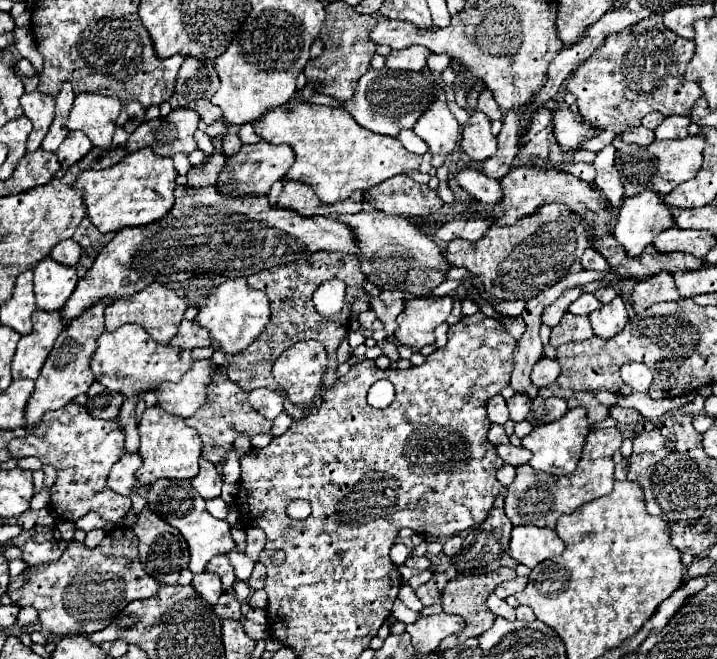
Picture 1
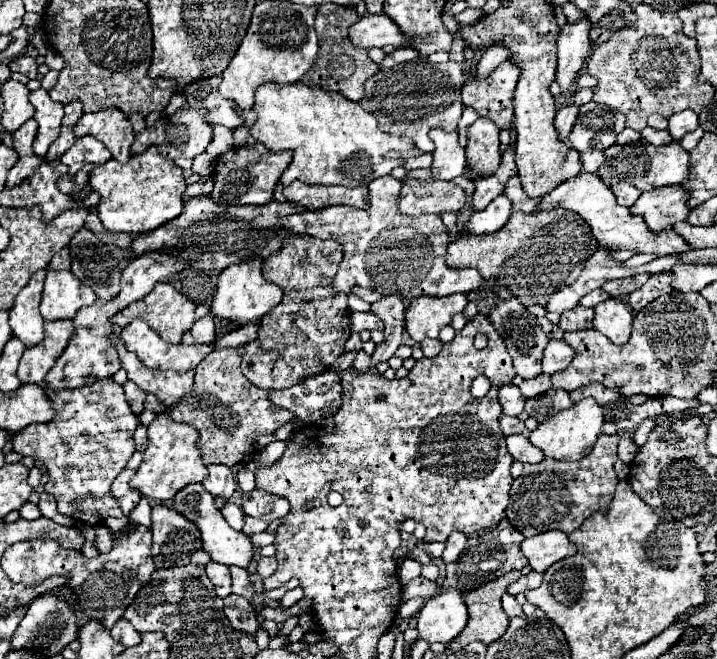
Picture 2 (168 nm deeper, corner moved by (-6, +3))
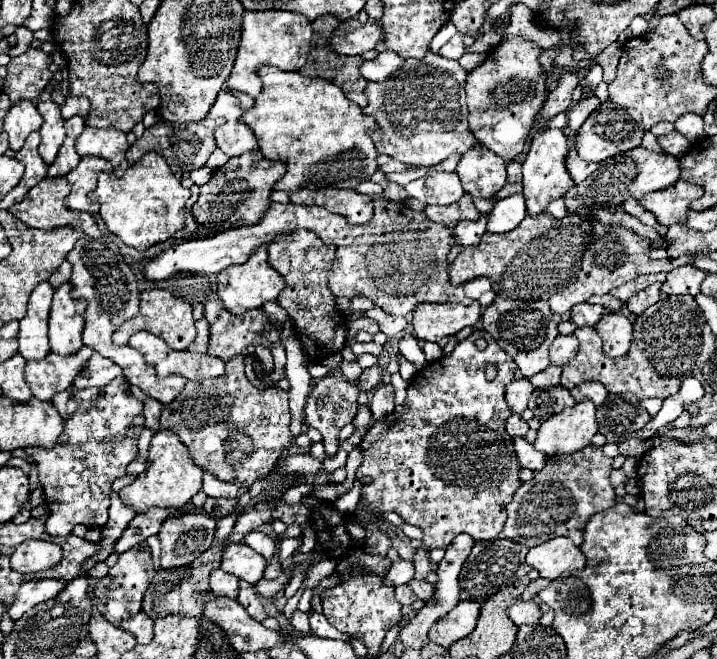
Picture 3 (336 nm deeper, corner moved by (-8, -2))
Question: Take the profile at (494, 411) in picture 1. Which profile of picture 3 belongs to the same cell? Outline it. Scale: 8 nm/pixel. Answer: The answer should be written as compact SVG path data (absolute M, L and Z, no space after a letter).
M528 378L514 380L506 386L506 402L514 414L522 414L528 406L530 394L534 392L534 386L528 382Z

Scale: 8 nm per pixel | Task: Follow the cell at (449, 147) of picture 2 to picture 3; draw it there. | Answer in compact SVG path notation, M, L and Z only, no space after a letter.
M436 172L412 180L404 186L404 190L408 192L408 196L418 198L422 204L452 204L464 194L458 174L448 172Z

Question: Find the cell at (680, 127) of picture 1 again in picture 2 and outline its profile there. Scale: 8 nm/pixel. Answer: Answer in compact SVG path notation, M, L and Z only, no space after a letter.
M682 111L668 119L668 131L676 141L680 141L686 133L694 131L696 127L698 127L698 115L694 111Z

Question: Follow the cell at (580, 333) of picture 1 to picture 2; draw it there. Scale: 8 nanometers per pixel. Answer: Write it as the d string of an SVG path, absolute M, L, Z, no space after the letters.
M576 305L574 309L568 309L566 313L562 313L562 319L560 319L558 325L564 331L590 329L592 327L592 319L594 319L594 309L586 309L582 305Z

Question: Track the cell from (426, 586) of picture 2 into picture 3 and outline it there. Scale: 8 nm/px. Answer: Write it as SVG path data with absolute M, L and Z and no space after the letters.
M412 580L412 582L408 582L408 584L412 586L414 594L416 594L420 600L424 600L424 602L428 602L428 600L432 598L432 594L434 594L434 586L428 584L426 580Z

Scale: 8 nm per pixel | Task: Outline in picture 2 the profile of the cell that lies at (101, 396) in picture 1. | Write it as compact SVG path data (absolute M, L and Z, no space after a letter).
M132 381L124 383L124 393L126 393L126 399L130 401L130 407L136 415L140 415L144 411L144 401L146 401L146 391L142 391L138 385L134 385Z

